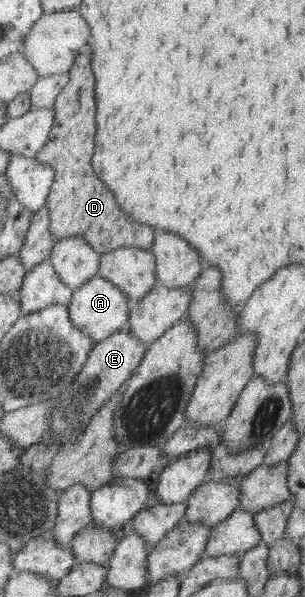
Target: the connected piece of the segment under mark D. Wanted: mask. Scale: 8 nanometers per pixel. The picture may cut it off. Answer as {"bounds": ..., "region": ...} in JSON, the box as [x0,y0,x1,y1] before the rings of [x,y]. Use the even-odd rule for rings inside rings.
{"bounds":[37,50,155,254],"region":[[[82,50],[69,75],[70,82],[57,96],[54,108],[57,110],[55,127],[49,141],[37,154],[37,159],[55,168],[55,183],[47,205],[51,210],[51,230],[56,242],[64,237],[82,236],[96,252],[106,254],[118,248],[140,248],[152,250],[155,237],[152,226],[130,220],[130,213],[119,208],[114,192],[104,186],[92,166],[96,152],[98,132],[96,76],[93,70],[92,50]],[[64,116],[64,118],[62,118]],[[64,120],[64,124],[62,124]],[[62,130],[66,134],[62,136]]]}

